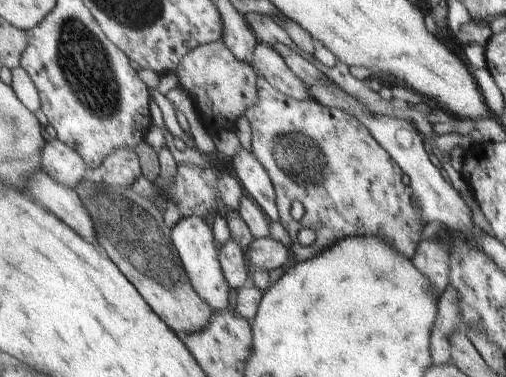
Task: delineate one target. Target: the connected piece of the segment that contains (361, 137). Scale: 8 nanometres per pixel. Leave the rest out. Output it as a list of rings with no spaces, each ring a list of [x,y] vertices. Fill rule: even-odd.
[[[260,74],[259,79],[257,80],[257,85],[259,88],[259,102],[254,106],[251,106],[246,111],[245,116],[250,121],[253,130],[253,153],[269,172],[270,178],[277,190],[277,205],[279,206],[279,213],[281,216],[279,221],[291,236],[292,242],[288,248],[293,256],[298,261],[307,261],[311,258],[317,257],[324,249],[328,249],[329,246],[340,242],[346,237],[378,235],[389,243],[394,244],[402,254],[405,254],[408,258],[412,259],[417,253],[417,246],[422,241],[420,238],[422,238],[424,225],[427,222],[425,222],[422,209],[419,207],[417,200],[414,199],[413,188],[411,187],[411,183],[407,181],[405,171],[403,171],[402,167],[392,158],[389,151],[378,142],[378,139],[370,132],[370,130],[368,130],[368,127],[359,118],[356,118],[353,114],[350,114],[341,108],[329,107],[314,98],[300,100],[299,98],[294,98],[290,95],[284,94],[275,86],[272,86],[270,81]],[[298,201],[303,205],[305,212],[302,218],[299,221],[296,221],[292,218],[292,210],[294,210],[294,202]],[[302,228],[309,228],[316,232],[315,241],[307,247],[300,246],[300,244],[298,244],[298,238],[296,238],[298,232],[300,232]]]

